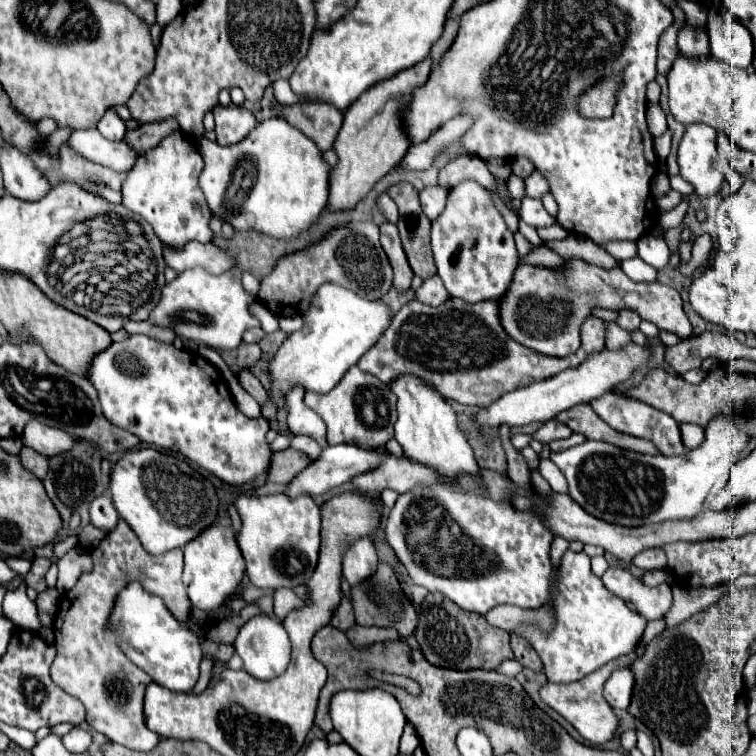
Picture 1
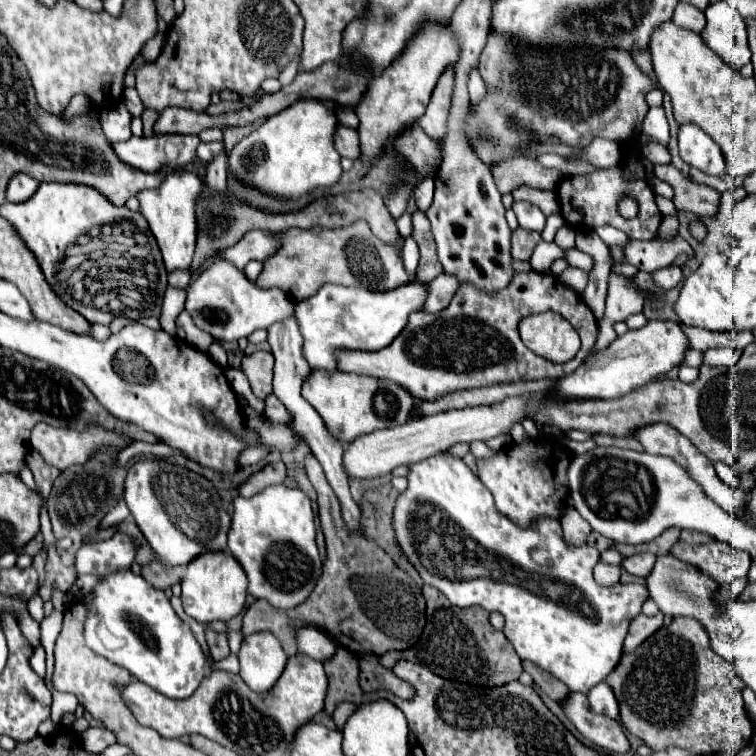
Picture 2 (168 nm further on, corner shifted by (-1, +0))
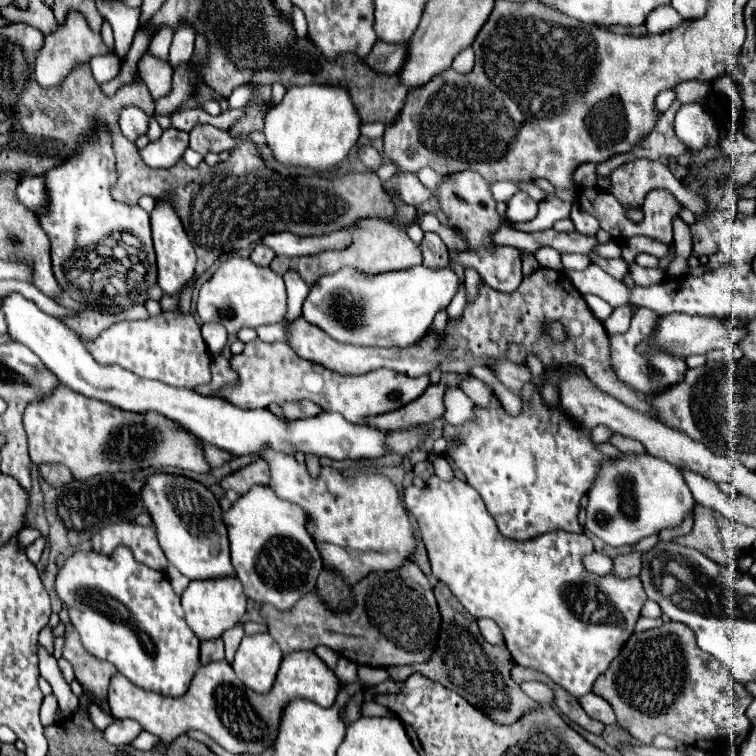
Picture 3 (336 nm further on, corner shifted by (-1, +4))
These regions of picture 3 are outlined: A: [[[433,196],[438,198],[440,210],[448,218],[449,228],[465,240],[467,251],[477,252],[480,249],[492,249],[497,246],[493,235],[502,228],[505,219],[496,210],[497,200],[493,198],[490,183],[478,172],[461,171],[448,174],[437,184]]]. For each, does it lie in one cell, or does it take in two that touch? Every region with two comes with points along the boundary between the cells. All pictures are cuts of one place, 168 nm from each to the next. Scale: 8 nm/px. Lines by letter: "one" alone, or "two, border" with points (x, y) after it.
A: one

